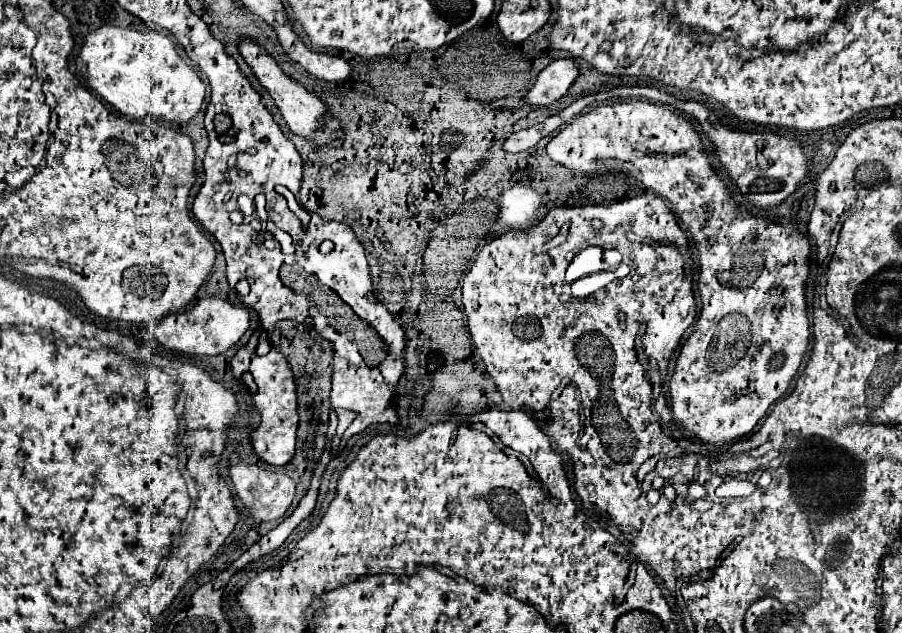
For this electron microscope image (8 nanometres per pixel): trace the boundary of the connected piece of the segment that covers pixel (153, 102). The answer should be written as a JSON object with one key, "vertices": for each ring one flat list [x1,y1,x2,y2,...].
{"vertices":[[102,26,84,36,80,58,88,68,90,88,132,120,150,114,154,120,188,122,202,108,202,80,178,56,174,42,160,32]]}

